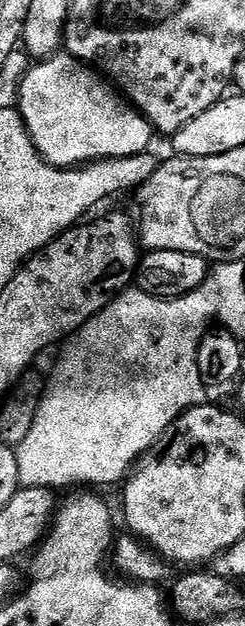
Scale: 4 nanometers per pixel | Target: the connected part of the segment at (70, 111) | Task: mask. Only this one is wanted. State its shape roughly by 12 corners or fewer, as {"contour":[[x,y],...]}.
{"contour":[[63,51],[17,108],[59,169],[148,152],[147,118]]}

